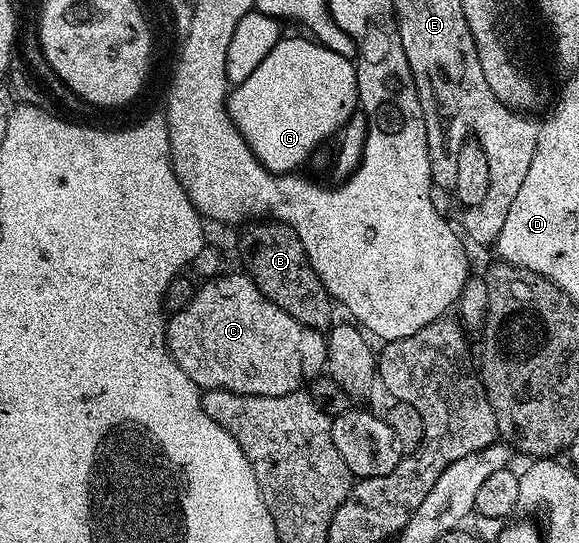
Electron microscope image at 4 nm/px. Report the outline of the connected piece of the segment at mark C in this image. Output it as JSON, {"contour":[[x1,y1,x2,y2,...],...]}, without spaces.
{"contour":[[221,273,215,278,209,278,197,289,195,296,190,300,190,304,186,304,182,309,175,311,167,319,166,329,168,331,168,351,174,356,174,360,178,364,178,368,182,368,182,372,186,372,186,376,190,376,190,380,194,380,194,384,204,390,229,390,230,392,238,392,239,394,249,394,250,396,286,396,294,394,305,389,304,386,311,378,316,378,319,374,323,375,326,370,328,361,328,343,325,335,318,330,311,330,310,327,302,325,298,320,294,320,294,316,290,316,290,312,282,312,282,308,278,308,278,304,271,302,262,291,256,287,256,281,249,278,247,273,240,274]]}

